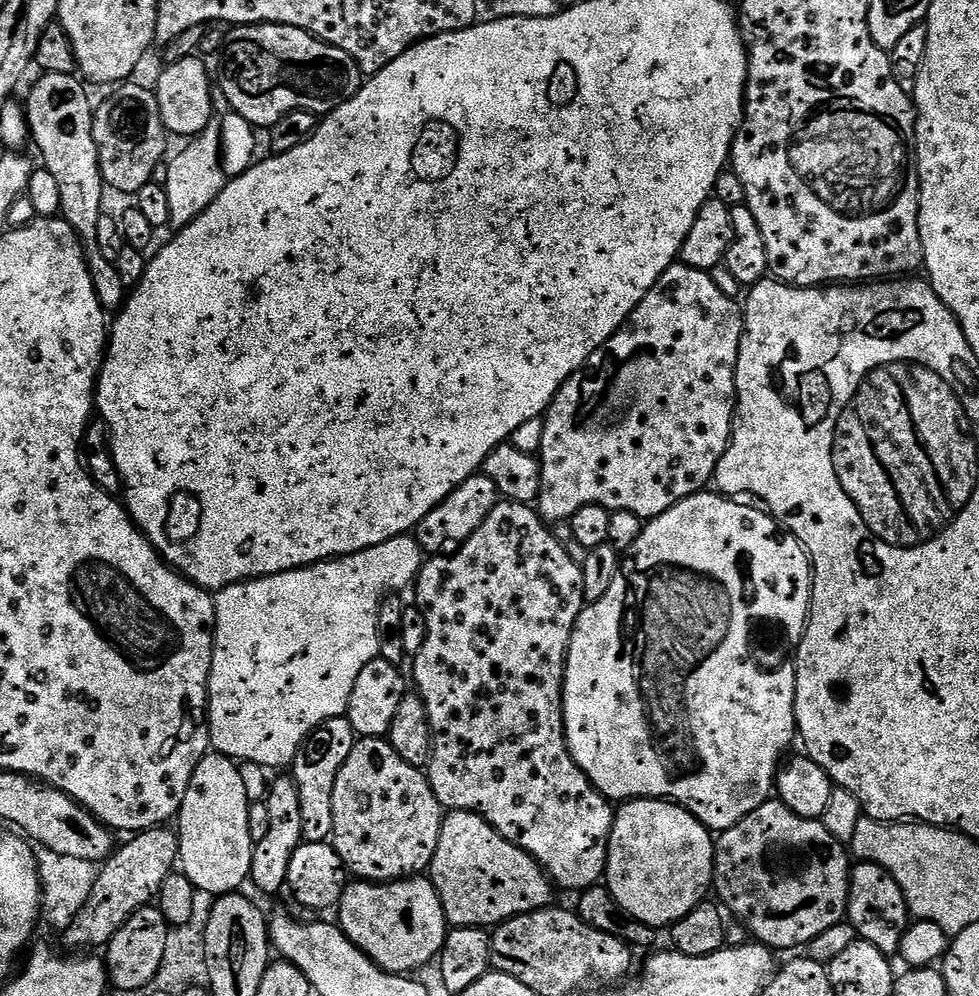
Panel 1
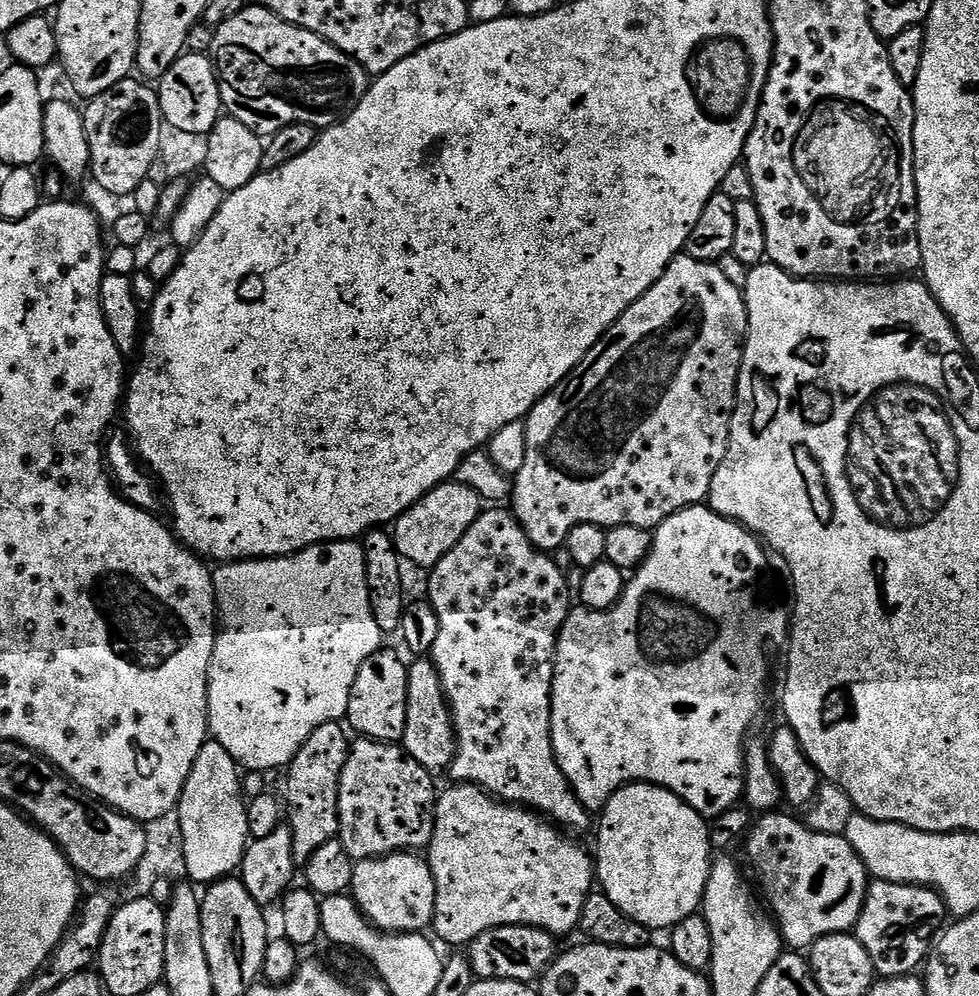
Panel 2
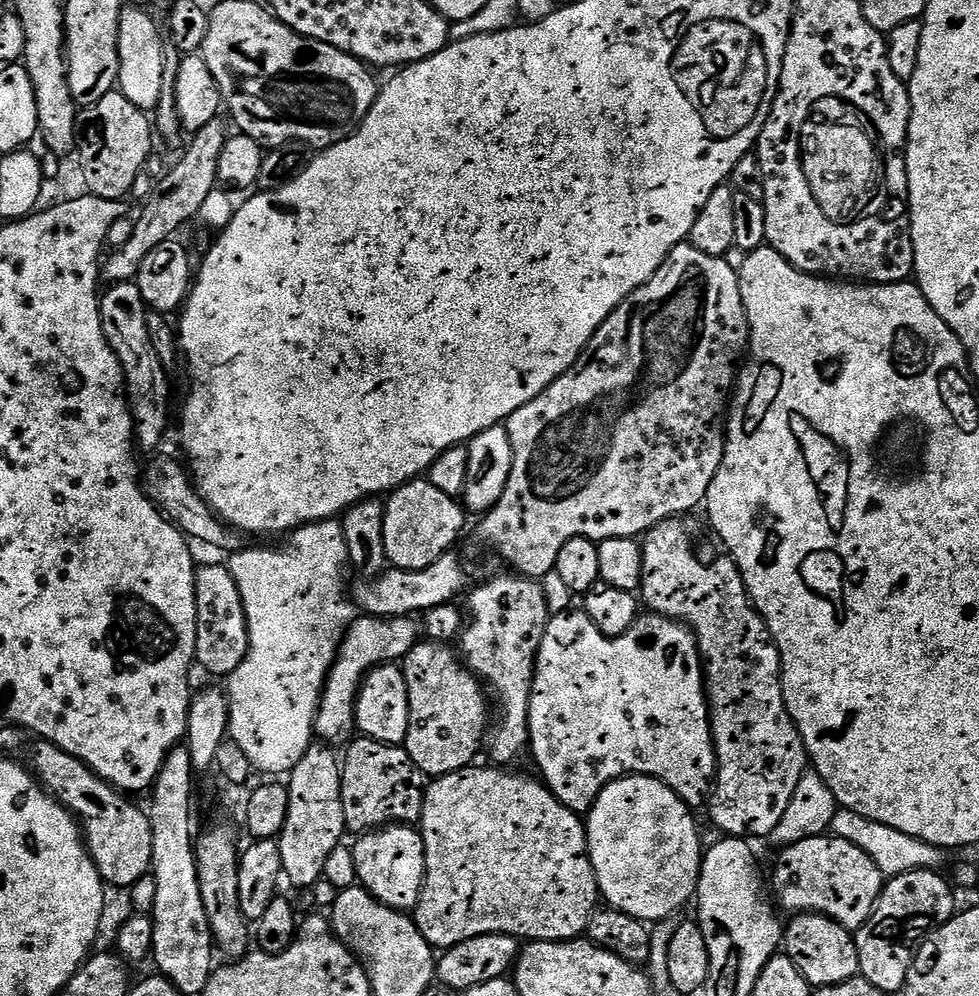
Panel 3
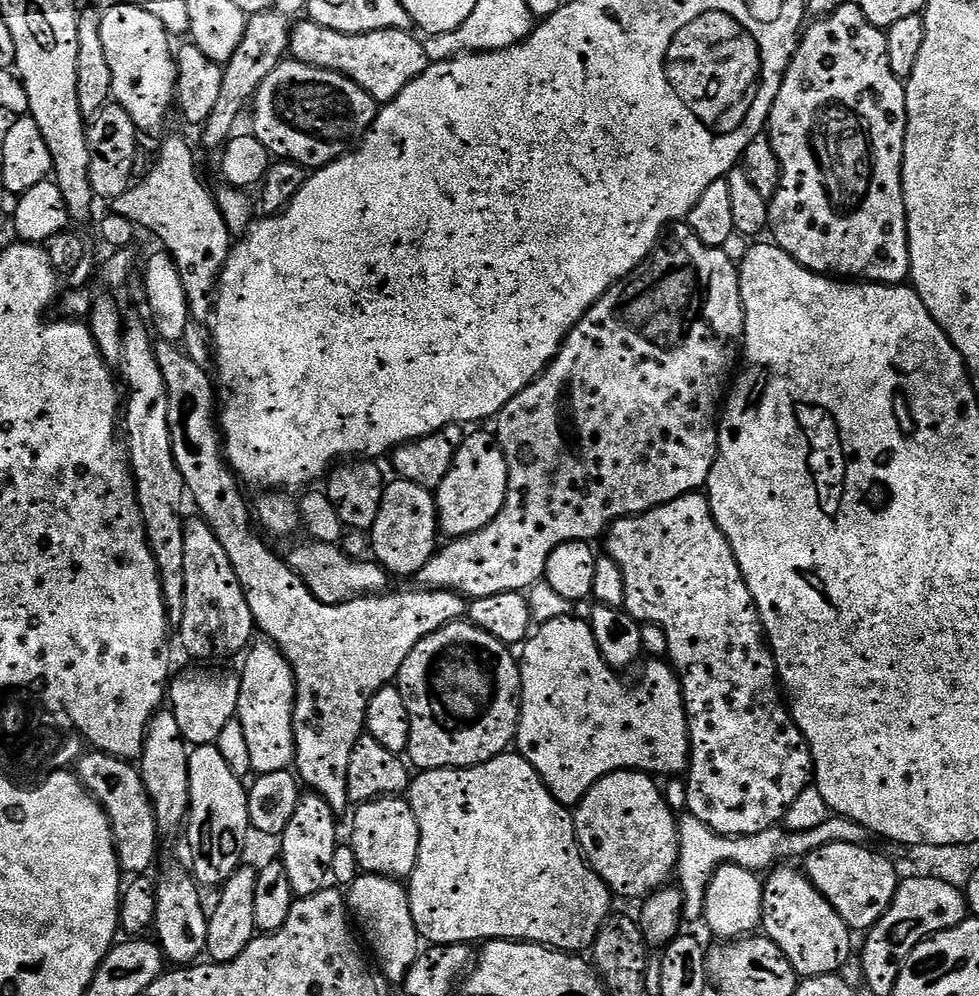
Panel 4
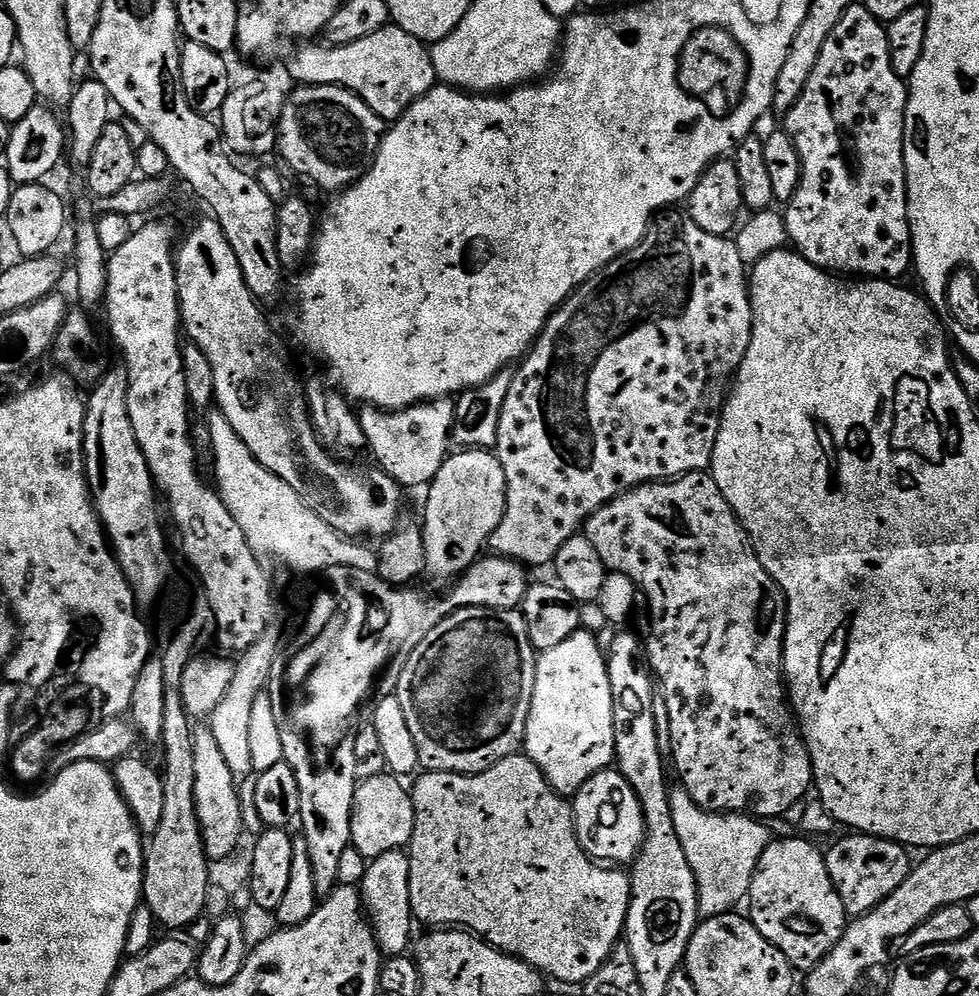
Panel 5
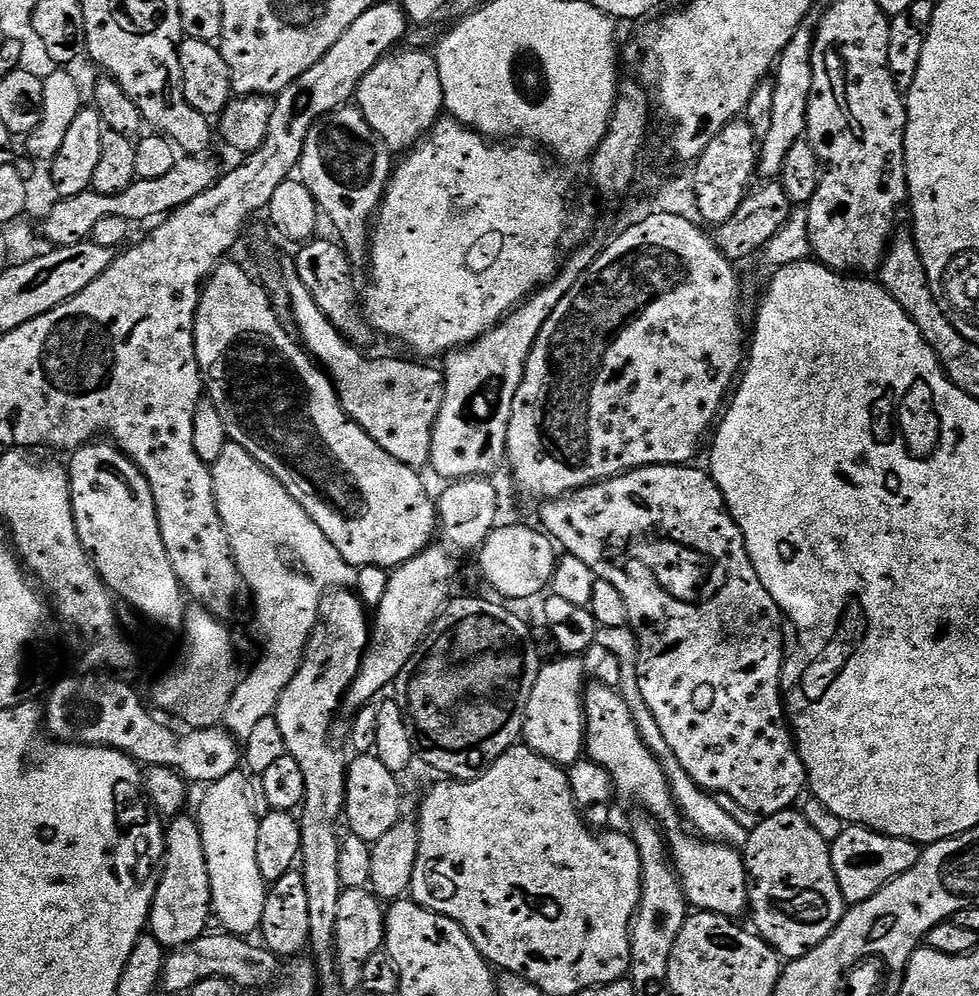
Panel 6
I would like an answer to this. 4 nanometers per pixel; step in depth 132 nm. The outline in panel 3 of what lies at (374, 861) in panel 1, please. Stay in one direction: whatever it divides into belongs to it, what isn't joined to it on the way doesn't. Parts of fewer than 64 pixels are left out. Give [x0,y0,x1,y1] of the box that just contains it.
[340,738,426,833]

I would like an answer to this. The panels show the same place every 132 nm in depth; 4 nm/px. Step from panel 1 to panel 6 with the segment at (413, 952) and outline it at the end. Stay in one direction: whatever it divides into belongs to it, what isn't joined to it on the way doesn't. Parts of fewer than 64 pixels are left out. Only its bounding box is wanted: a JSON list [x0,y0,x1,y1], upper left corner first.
[343,754,402,842]

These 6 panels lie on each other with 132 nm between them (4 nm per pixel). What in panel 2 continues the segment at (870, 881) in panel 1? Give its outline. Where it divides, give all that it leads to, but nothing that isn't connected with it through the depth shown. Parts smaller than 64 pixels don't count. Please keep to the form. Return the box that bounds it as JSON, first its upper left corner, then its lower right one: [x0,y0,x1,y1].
[854,879,948,977]

